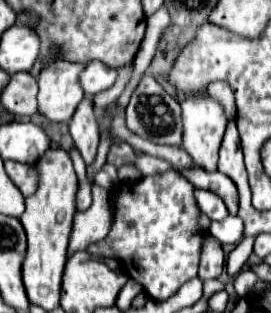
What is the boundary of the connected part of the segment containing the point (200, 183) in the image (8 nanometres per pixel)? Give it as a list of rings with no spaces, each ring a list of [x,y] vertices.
[[[200,166],[184,172],[184,176],[196,186],[196,188],[204,188],[210,192],[216,192],[224,204],[228,206],[230,214],[238,212],[238,190],[236,184],[222,172],[206,172]]]

